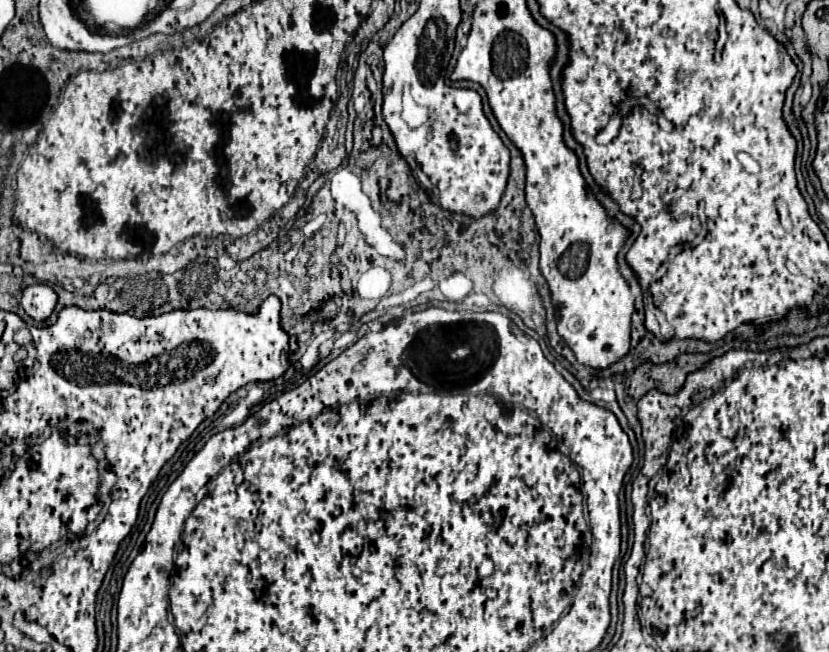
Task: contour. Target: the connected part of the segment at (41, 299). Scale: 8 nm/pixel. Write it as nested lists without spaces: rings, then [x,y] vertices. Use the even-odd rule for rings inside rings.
[[[35,284],[23,290],[21,306],[35,320],[45,322],[57,304],[57,294],[49,284]]]

